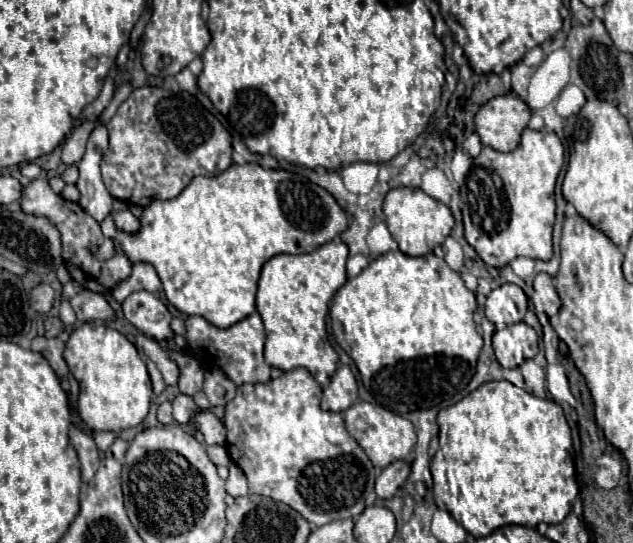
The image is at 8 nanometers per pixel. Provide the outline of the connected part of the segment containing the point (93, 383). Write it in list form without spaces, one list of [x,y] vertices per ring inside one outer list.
[[[96,324],[78,326],[64,348],[64,360],[80,384],[78,412],[90,430],[122,432],[144,422],[150,410],[152,384],[136,346],[118,330]]]

